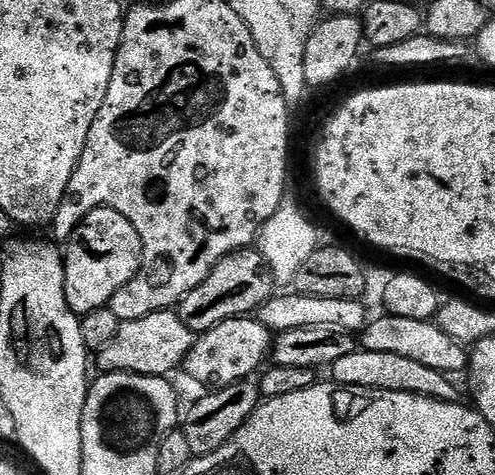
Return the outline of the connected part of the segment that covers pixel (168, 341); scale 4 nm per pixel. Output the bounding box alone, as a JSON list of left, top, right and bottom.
[95,309,195,378]

